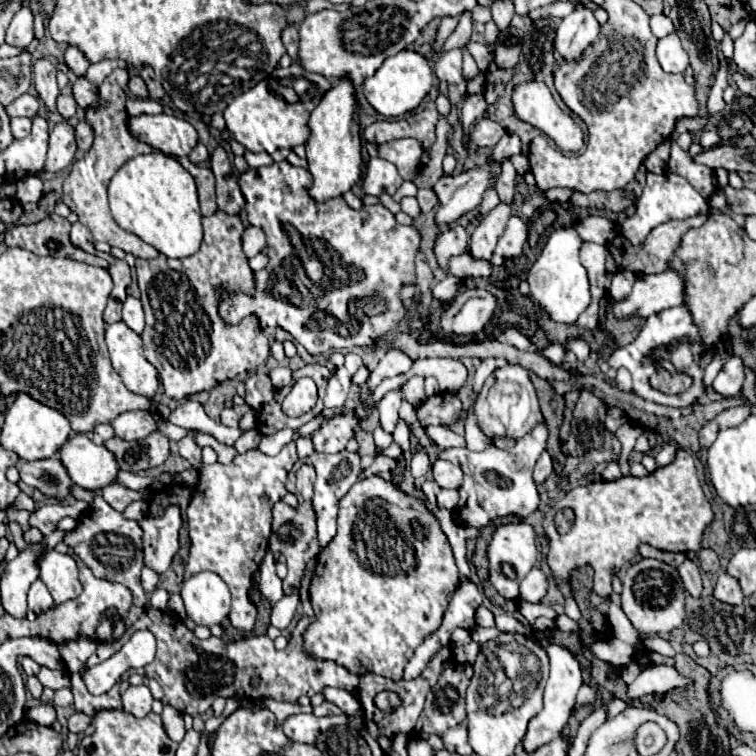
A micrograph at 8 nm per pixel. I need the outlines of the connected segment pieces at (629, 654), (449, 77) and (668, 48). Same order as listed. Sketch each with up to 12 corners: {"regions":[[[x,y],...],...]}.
{"regions":[[[597,641],[591,651],[601,661],[625,667],[633,647],[619,641]],[[461,49],[447,51],[435,63],[435,75],[461,83]],[[677,33],[659,39],[657,59],[667,73],[685,73],[687,51]]]}

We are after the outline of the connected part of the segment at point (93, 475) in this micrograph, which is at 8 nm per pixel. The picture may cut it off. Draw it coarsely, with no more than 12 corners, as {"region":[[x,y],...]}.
{"region":[[83,433],[59,459],[73,483],[97,491],[119,471],[115,455]]}

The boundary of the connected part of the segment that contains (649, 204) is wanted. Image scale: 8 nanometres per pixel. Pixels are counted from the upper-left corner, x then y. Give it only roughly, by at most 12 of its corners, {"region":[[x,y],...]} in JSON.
{"region":[[647,173],[635,215],[633,245],[671,219],[707,215],[707,199],[673,173]]}

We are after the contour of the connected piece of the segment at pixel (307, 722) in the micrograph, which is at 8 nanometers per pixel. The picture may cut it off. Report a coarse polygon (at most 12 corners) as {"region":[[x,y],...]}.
{"region":[[299,713],[281,723],[285,735],[297,743],[315,743],[331,725],[349,726],[344,713],[315,717]]}

